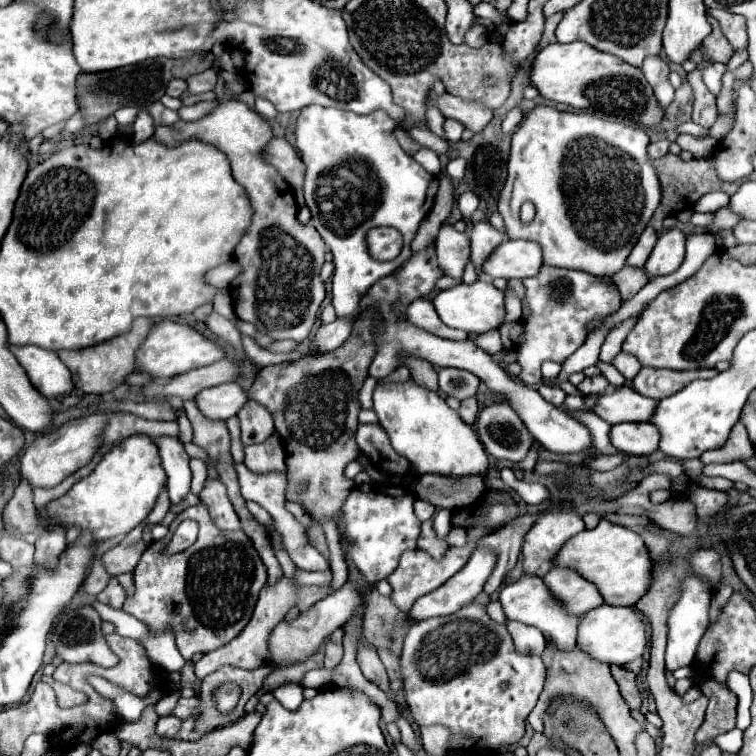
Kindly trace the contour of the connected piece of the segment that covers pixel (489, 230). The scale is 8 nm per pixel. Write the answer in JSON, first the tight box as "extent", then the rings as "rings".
{"extent":[471,220,503,272],"rings":[[[479,220],[471,230],[471,260],[479,272],[483,260],[503,242],[503,234],[495,230],[487,220]]]}

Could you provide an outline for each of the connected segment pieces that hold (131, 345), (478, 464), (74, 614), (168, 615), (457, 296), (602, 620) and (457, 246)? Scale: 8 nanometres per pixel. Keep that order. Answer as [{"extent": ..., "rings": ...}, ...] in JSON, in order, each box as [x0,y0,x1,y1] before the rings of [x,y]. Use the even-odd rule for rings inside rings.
[{"extent":[57,318,153,394],"rings":[[[137,318],[127,334],[119,334],[107,342],[101,342],[99,346],[89,346],[87,350],[59,350],[57,356],[71,370],[77,390],[85,394],[105,394],[121,386],[125,376],[135,370],[135,350],[145,340],[151,326],[153,326],[151,320]]]},{"extent":[373,380,489,478],"rings":[[[413,380],[407,384],[389,382],[375,388],[373,402],[373,410],[379,416],[379,424],[389,434],[391,446],[411,462],[415,474],[439,474],[449,478],[487,476],[489,460],[475,430],[435,392],[417,386]]]},{"extent":[51,606,119,668],"rings":[[[83,606],[77,610],[65,610],[51,632],[51,640],[57,648],[57,654],[65,660],[65,662],[95,662],[99,666],[111,668],[119,664],[119,658],[113,654],[113,650],[107,646],[107,638],[101,632],[101,618],[99,614],[91,608],[91,606]]]},{"extent":[123,504,267,658],"rings":[[[197,504],[183,510],[171,522],[169,534],[163,540],[149,544],[133,570],[133,580],[135,596],[125,600],[123,610],[147,624],[151,630],[173,628],[181,656],[191,658],[195,654],[213,652],[241,634],[251,620],[267,572],[245,532],[219,530],[211,522],[207,506]],[[185,518],[193,518],[199,524],[197,542],[185,552],[163,556],[161,550],[169,544],[173,530]]]},{"extent":[433,280,505,334],"rings":[[[477,280],[473,284],[457,284],[451,286],[447,290],[441,290],[435,298],[433,298],[433,306],[435,312],[439,314],[439,318],[449,326],[449,328],[459,328],[459,330],[467,330],[467,332],[475,332],[475,334],[483,334],[489,332],[493,328],[497,328],[503,322],[505,316],[505,306],[503,306],[503,292],[499,292],[491,282],[487,280]]]},{"extent":[577,604,645,666],"rings":[[[601,604],[595,610],[589,610],[581,622],[579,622],[579,632],[577,632],[577,646],[589,654],[591,658],[599,660],[599,662],[607,662],[607,664],[617,664],[617,666],[625,666],[631,660],[639,658],[645,650],[645,620],[639,612],[635,612],[635,608],[627,606],[609,606],[609,604]]]},{"extent":[433,224,469,278],"rings":[[[443,224],[433,246],[443,274],[451,278],[461,278],[469,256],[469,234],[457,232],[451,224]]]}]

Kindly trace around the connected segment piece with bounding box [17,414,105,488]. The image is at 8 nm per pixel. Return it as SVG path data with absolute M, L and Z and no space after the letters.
M91 414L85 418L77 418L73 422L63 424L59 430L49 432L45 436L37 436L33 444L23 452L19 462L19 480L25 480L31 488L55 488L77 468L85 466L99 446L99 434L103 430L103 414Z

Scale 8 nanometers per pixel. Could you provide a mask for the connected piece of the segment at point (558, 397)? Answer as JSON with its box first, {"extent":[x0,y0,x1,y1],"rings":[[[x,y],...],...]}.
{"extent":[537,384,565,406],"rings":[[[541,384],[541,386],[537,388],[537,392],[539,392],[547,402],[551,402],[553,406],[563,406],[563,402],[565,402],[565,392],[563,392],[561,388],[553,388],[553,386]]]}

